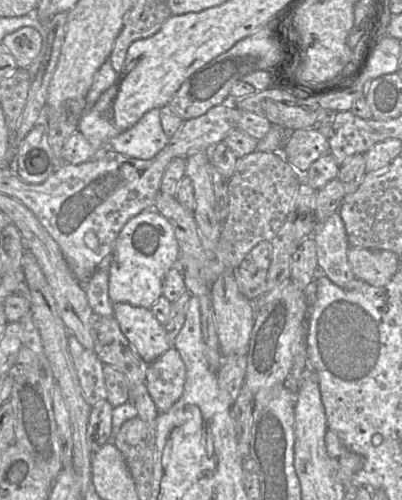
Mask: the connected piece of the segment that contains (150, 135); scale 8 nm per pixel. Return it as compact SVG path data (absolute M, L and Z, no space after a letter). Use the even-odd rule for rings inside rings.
M153 108L129 129L111 138L108 147L126 156L148 160L161 151L169 141L164 133L160 109Z

